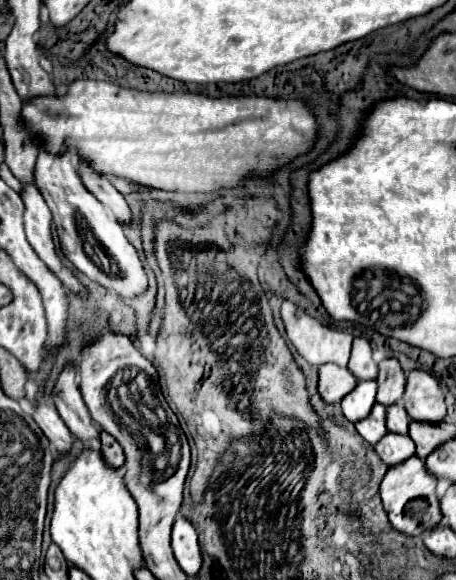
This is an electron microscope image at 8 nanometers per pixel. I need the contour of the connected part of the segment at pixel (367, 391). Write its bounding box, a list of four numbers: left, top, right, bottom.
[341,380,377,422]

